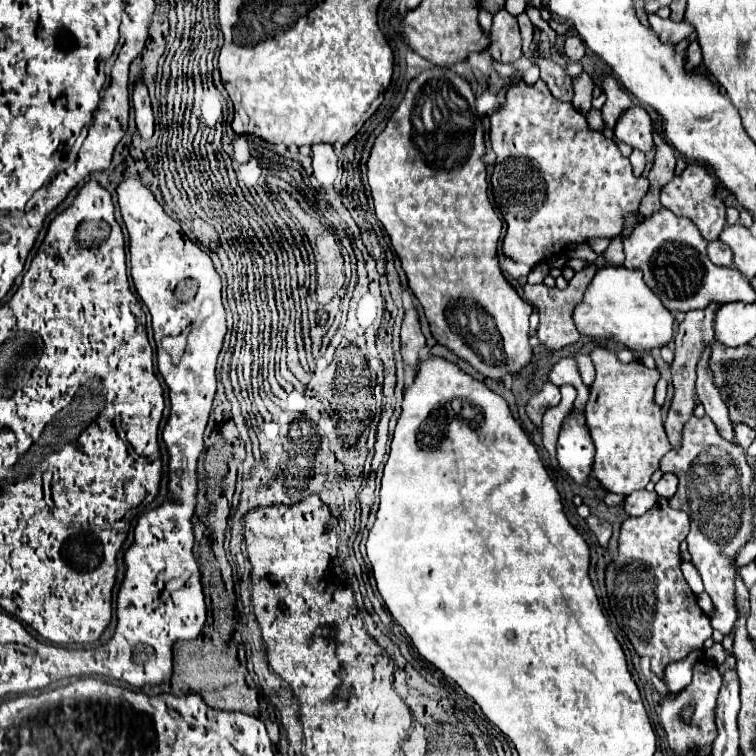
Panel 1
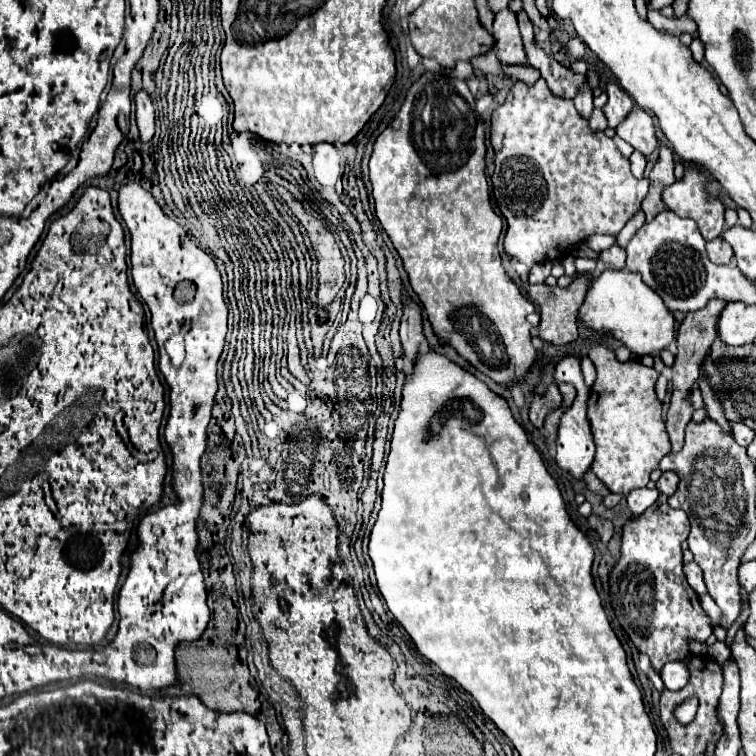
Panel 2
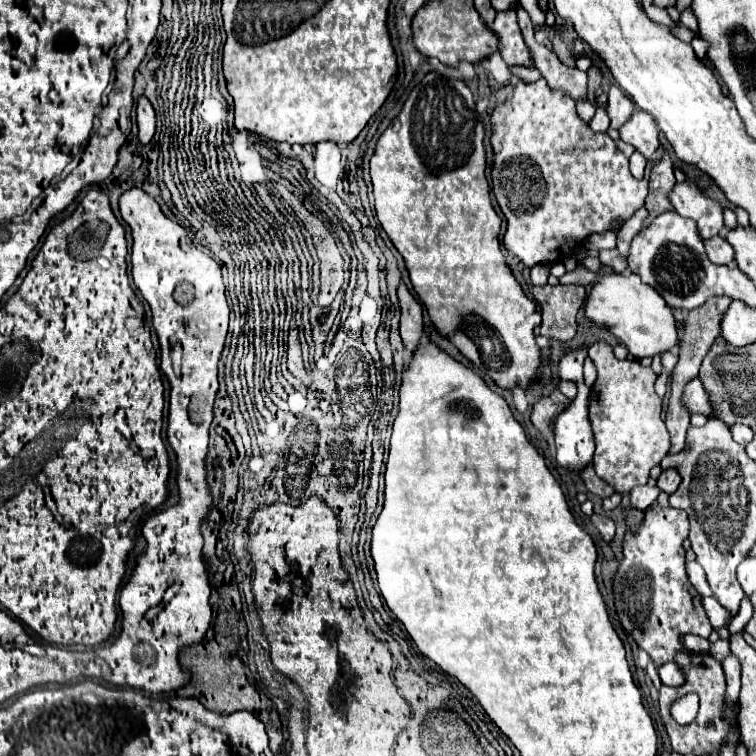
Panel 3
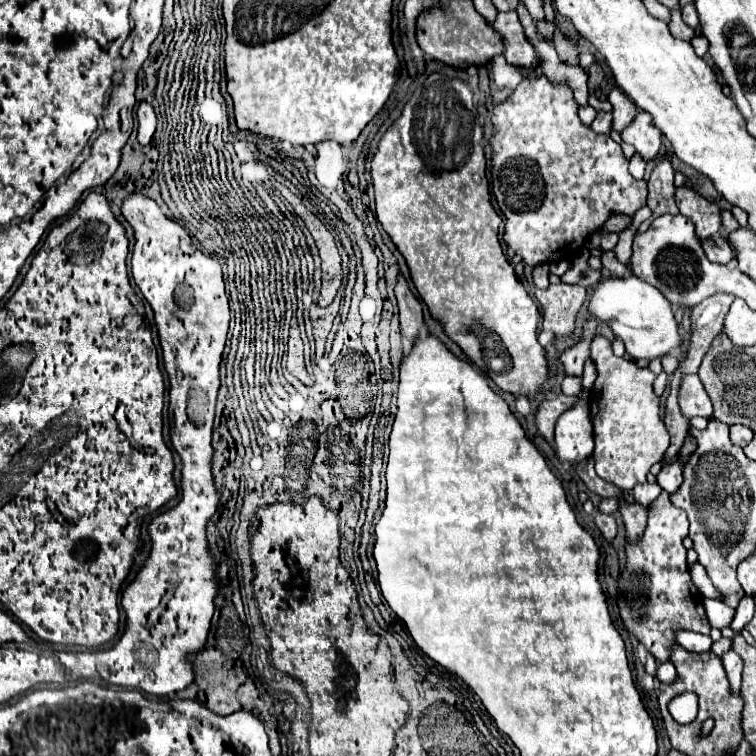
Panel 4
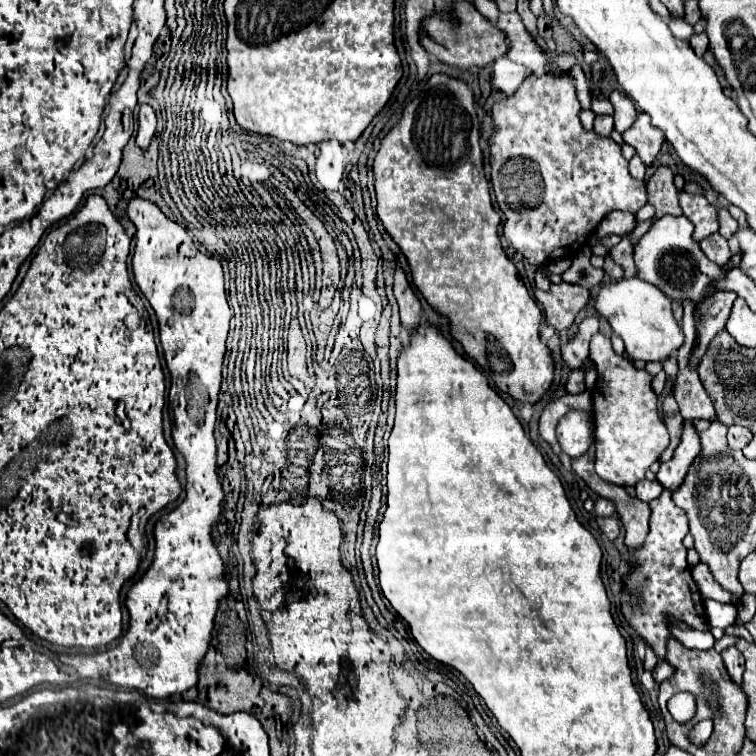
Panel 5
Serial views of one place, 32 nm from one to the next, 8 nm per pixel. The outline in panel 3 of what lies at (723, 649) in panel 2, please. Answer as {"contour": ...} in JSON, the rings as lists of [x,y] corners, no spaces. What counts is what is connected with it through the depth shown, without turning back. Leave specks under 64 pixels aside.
{"contour":[[[718,639],[715,643],[710,645],[709,652],[716,658],[719,662],[722,662],[724,658],[729,654],[725,652],[730,652],[730,641],[729,639]]]}

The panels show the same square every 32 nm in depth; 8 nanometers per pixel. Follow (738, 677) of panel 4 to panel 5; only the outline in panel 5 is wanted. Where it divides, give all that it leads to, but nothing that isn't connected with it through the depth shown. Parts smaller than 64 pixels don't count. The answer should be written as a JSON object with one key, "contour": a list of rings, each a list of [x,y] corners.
{"contour":[[[730,646],[726,650],[722,650],[722,658],[724,658],[724,664],[732,676],[732,680],[736,684],[742,682],[742,672],[744,672],[744,656],[738,652],[738,648]]]}

